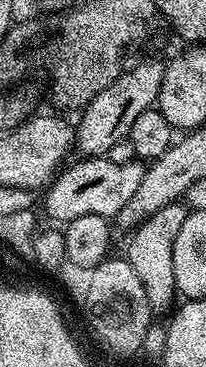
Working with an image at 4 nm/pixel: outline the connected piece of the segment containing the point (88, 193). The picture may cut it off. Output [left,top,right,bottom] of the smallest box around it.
[46,157,144,221]

